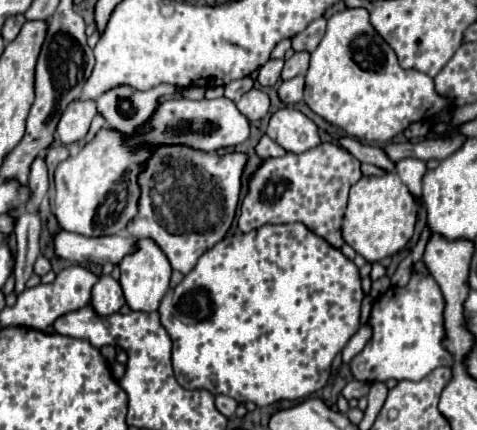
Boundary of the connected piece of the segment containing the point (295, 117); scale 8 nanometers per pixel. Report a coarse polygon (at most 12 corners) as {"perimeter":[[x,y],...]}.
{"perimeter":[[293,108],[271,116],[267,136],[291,154],[319,144],[313,120]]}

